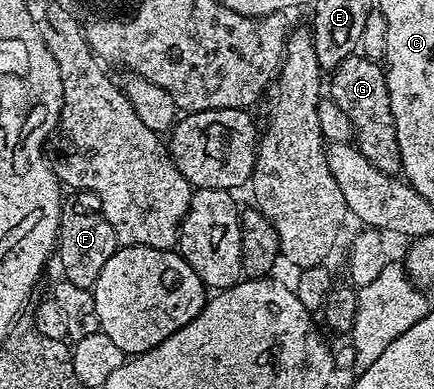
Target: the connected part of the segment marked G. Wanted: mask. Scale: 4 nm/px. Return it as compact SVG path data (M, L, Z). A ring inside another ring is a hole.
M361 54L345 58L341 66L330 73L330 99L341 106L345 118L349 118L353 143L379 171L394 176L402 169L401 150L397 146L397 126L393 122L393 110L389 102L387 74L382 63L367 60Z

